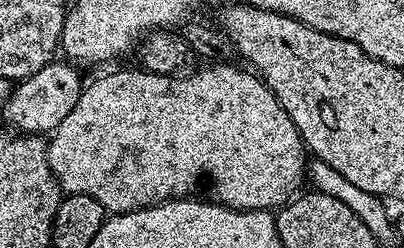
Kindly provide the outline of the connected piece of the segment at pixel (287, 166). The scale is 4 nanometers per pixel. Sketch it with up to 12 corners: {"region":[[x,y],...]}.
{"region":[[213,62],[84,85],[48,137],[62,193],[276,210],[307,149]]}

